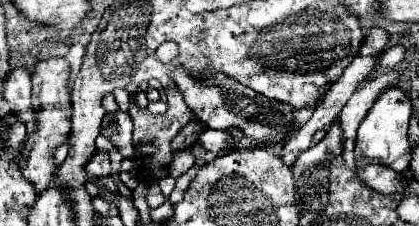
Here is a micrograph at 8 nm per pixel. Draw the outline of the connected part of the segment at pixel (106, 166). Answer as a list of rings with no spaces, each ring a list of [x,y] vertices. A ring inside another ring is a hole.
[[[97,151],[97,153],[93,155],[93,159],[87,163],[87,173],[89,173],[93,179],[109,177],[109,175],[111,175],[109,153],[105,153],[105,151]]]

